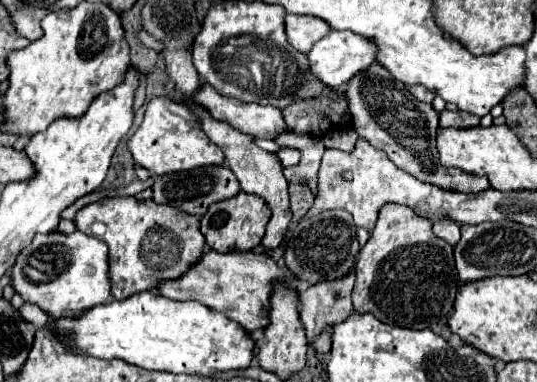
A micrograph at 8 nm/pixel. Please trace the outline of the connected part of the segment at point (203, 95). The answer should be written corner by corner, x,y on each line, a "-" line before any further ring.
203,86
193,100
197,104
203,104
203,108
207,108
213,118
223,120
235,130
249,134
253,138
275,140
279,134
289,132
283,112
275,106
245,104
239,100
231,100
231,98
219,96
213,88
207,88
207,86

